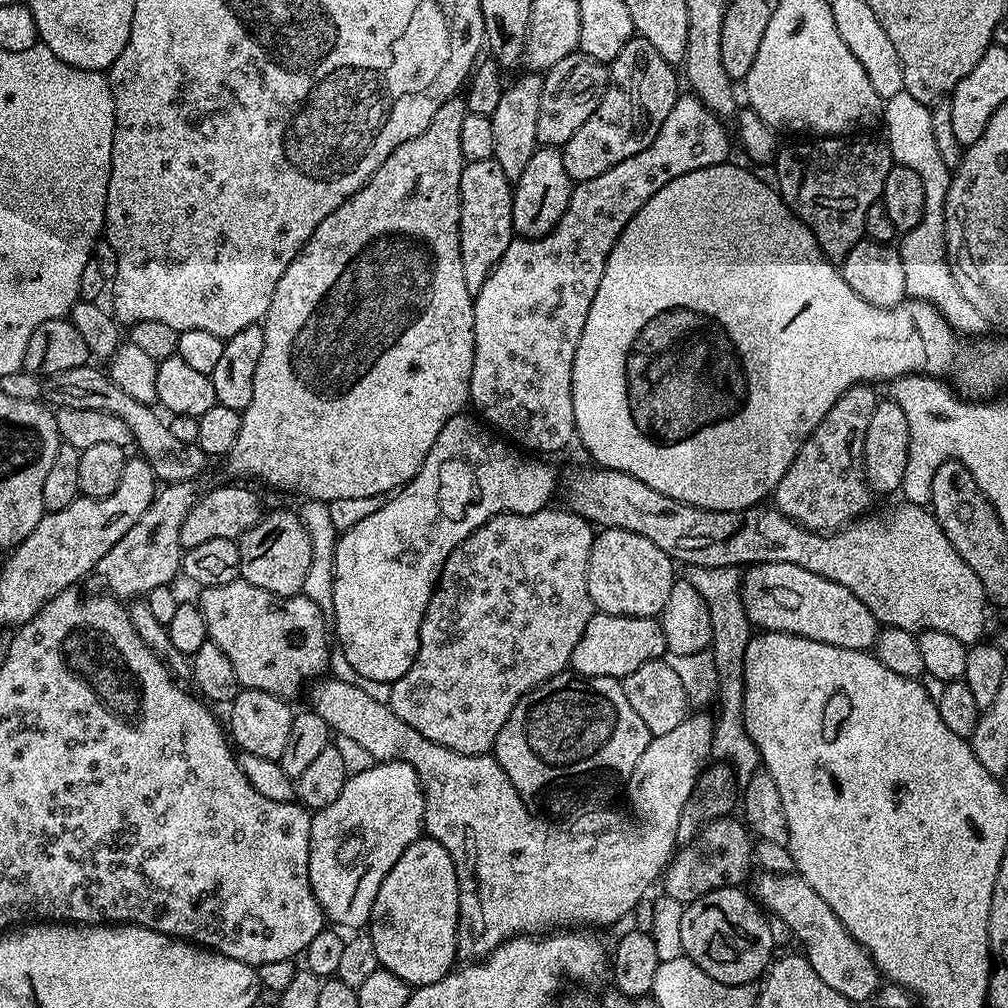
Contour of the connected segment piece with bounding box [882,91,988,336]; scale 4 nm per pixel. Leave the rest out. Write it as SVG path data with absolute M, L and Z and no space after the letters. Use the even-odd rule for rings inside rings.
M899 92L894 94L894 98L883 101L883 124L888 131L886 143L893 161L918 174L926 198L922 222L918 222L914 230L903 233L898 244L902 270L906 274L908 296L913 300L922 300L926 304L934 305L957 333L964 336L981 335L983 333L981 331L987 329L987 321L982 318L982 314L978 314L978 310L974 310L974 306L970 306L970 302L966 302L966 298L962 298L962 290L948 264L948 251L944 241L944 199L950 190L953 169L948 168L946 162L942 162L942 154L934 143L931 107L918 102L918 98L910 98L908 92Z

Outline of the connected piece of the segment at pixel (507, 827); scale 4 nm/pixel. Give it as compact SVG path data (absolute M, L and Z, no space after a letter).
M320 678L311 688L311 707L336 736L354 738L358 746L372 755L373 761L404 760L414 766L424 792L423 831L427 839L446 846L454 862L460 887L460 925L456 931L456 943L459 955L468 962L489 956L511 936L539 933L540 927L548 928L544 930L568 930L573 926L612 924L622 919L647 894L648 887L661 879L668 861L677 851L676 835L682 806L686 806L686 798L690 798L694 782L712 756L713 717L704 716L708 714L685 716L674 730L653 736L646 750L642 750L642 758L638 758L634 770L627 773L626 779L632 783L632 800L636 800L636 808L640 808L642 823L612 840L597 842L596 836L575 840L574 834L564 834L551 819L532 816L531 810L524 805L527 804L525 797L521 796L514 782L506 778L506 770L502 770L495 755L458 754L446 746L430 742L430 738L422 738L414 726L406 726L391 706L374 701L365 691L348 682Z

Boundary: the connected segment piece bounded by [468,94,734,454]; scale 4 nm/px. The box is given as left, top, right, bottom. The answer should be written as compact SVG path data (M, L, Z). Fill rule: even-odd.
M691 94L681 95L674 102L674 110L670 110L670 114L666 114L666 122L662 122L654 142L650 142L650 146L646 146L646 150L634 154L634 158L626 158L626 162L618 162L618 166L610 166L610 170L606 170L606 174L598 174L598 178L579 181L573 187L570 202L558 222L558 226L554 226L554 230L550 230L550 234L537 240L513 238L510 246L506 246L506 254L502 254L502 258L494 266L494 270L486 278L486 282L482 282L482 290L478 290L474 294L472 302L474 310L474 366L472 367L468 395L471 407L474 406L480 411L478 416L481 421L487 422L497 433L503 434L509 441L515 442L521 449L532 454L560 452L571 440L574 440L576 436L574 402L572 401L574 354L578 350L578 342L582 338L582 330L586 326L586 314L590 314L590 302L594 302L594 294L598 294L598 282L602 282L602 274L606 270L610 250L614 250L614 246L618 242L622 230L630 222L630 218L634 218L634 214L638 214L638 210L642 210L642 206L650 197L658 194L658 190L662 190L662 186L666 186L666 182L674 182L674 178L682 178L682 174L690 174L694 170L702 170L706 166L723 164L729 159L728 151L734 148L734 144L730 139L729 129L727 132L724 129L724 124L725 121L721 117L715 116L698 97Z

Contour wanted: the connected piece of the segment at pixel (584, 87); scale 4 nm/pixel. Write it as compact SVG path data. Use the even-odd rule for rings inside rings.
M579 51L571 52L562 62L548 69L544 76L544 93L538 118L537 141L544 146L563 146L567 140L574 138L574 130L598 110L598 102L602 102L604 91L608 88L607 63L591 60Z

